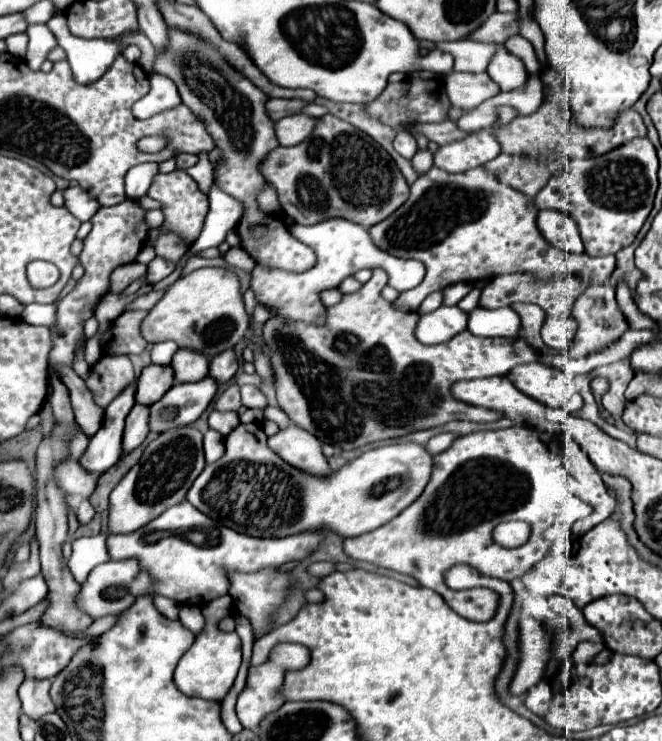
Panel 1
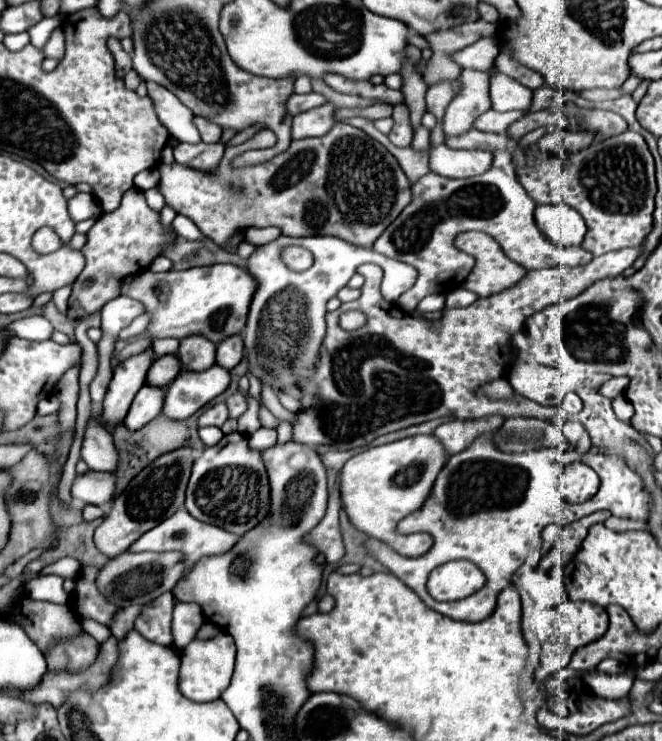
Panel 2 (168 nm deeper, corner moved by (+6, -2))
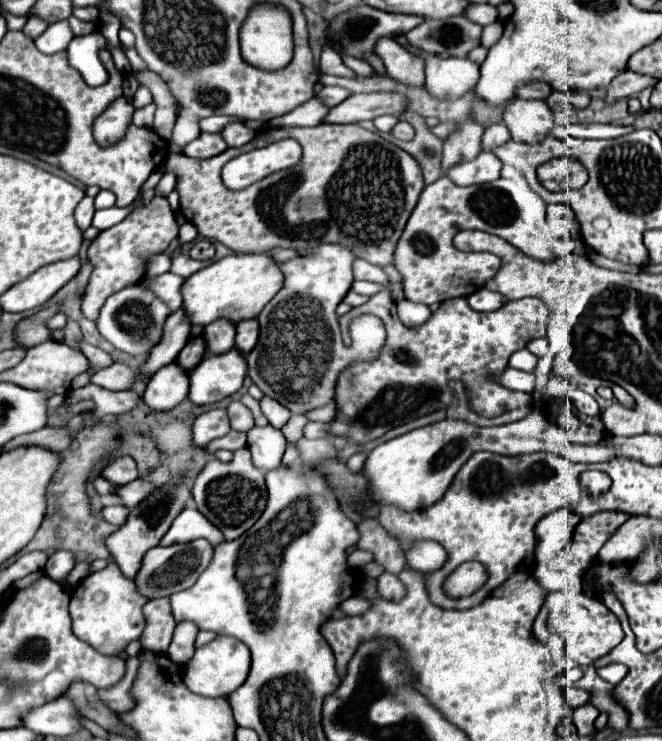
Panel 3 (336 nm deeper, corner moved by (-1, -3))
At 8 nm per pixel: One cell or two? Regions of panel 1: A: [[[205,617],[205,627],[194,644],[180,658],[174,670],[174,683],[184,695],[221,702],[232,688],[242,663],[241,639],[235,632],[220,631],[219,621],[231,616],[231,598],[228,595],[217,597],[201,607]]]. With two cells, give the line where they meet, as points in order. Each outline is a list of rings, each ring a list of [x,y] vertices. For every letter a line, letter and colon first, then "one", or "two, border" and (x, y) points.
A: one

